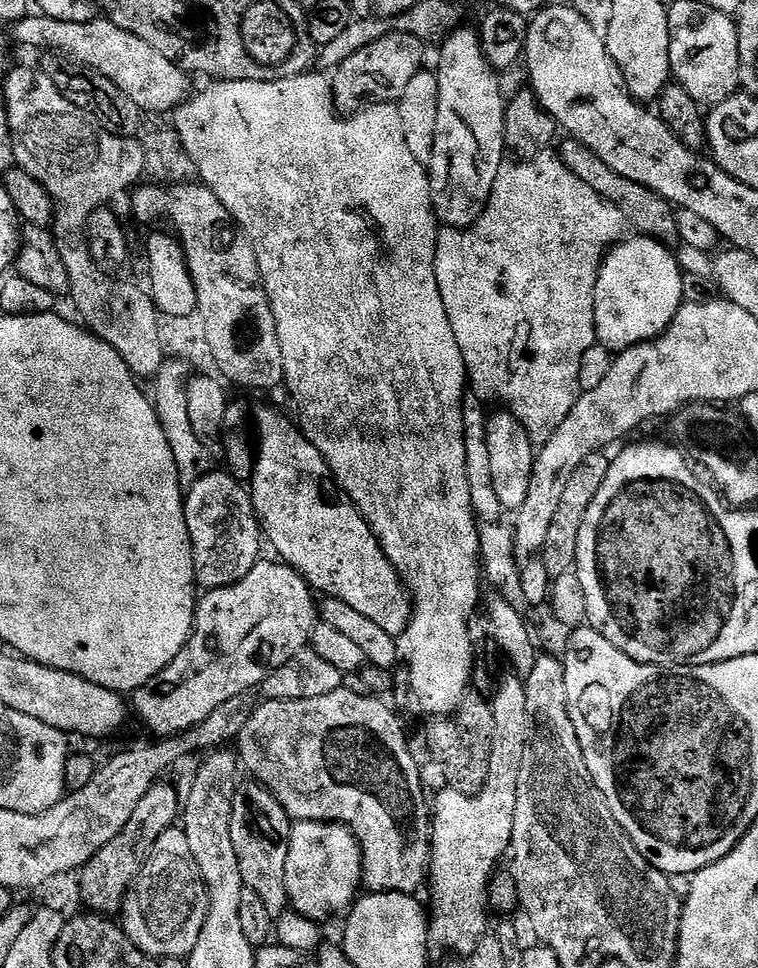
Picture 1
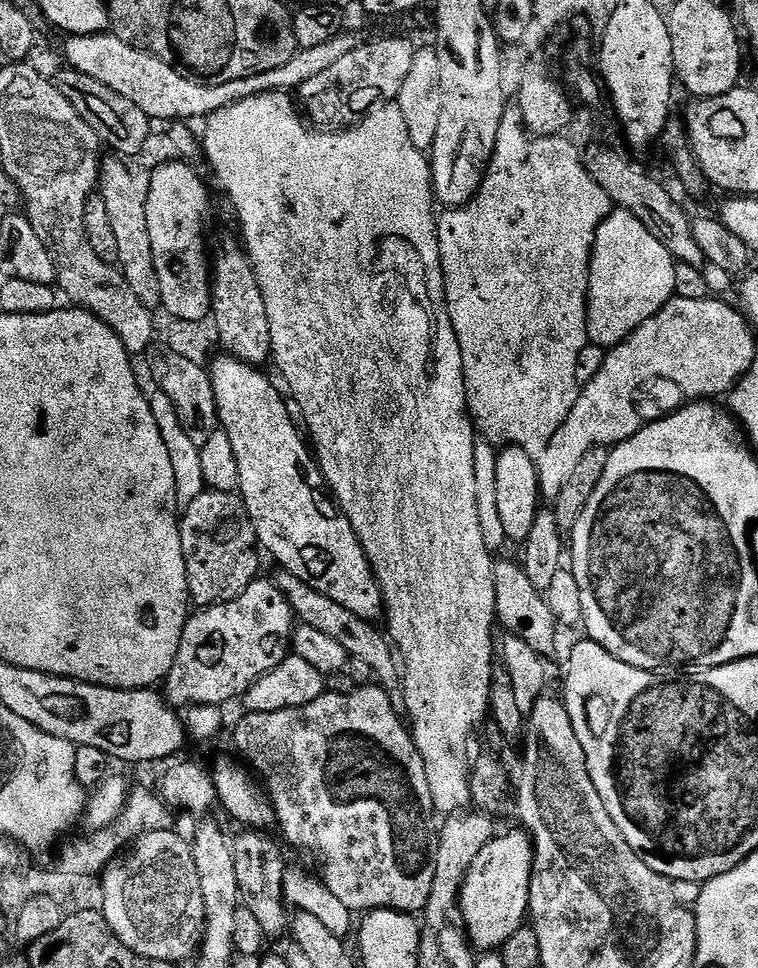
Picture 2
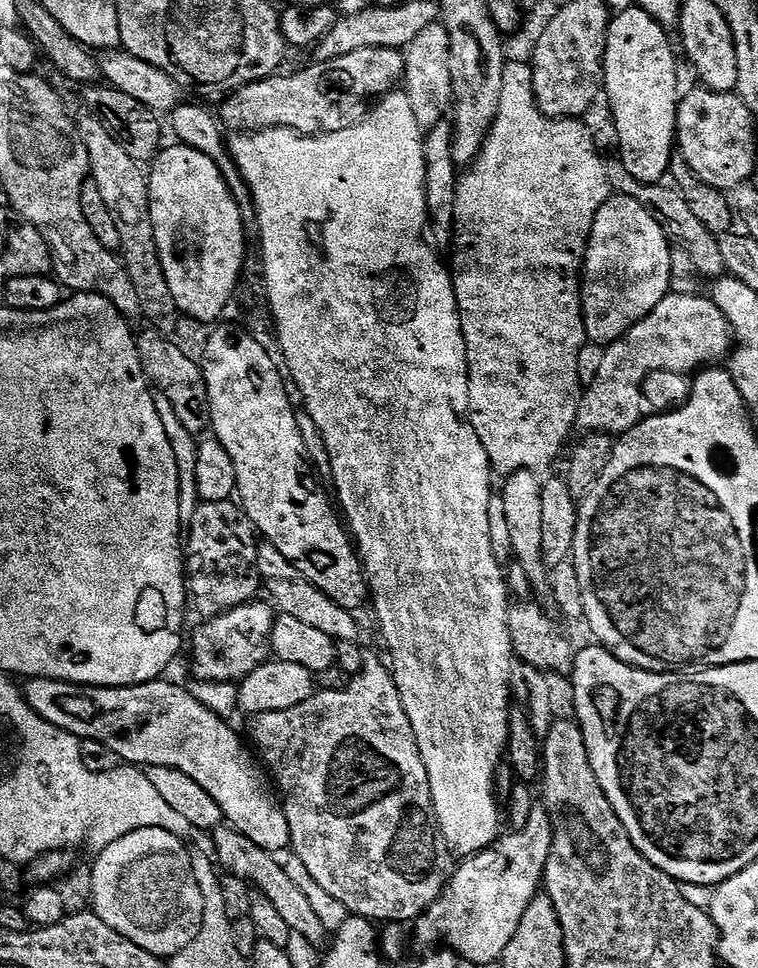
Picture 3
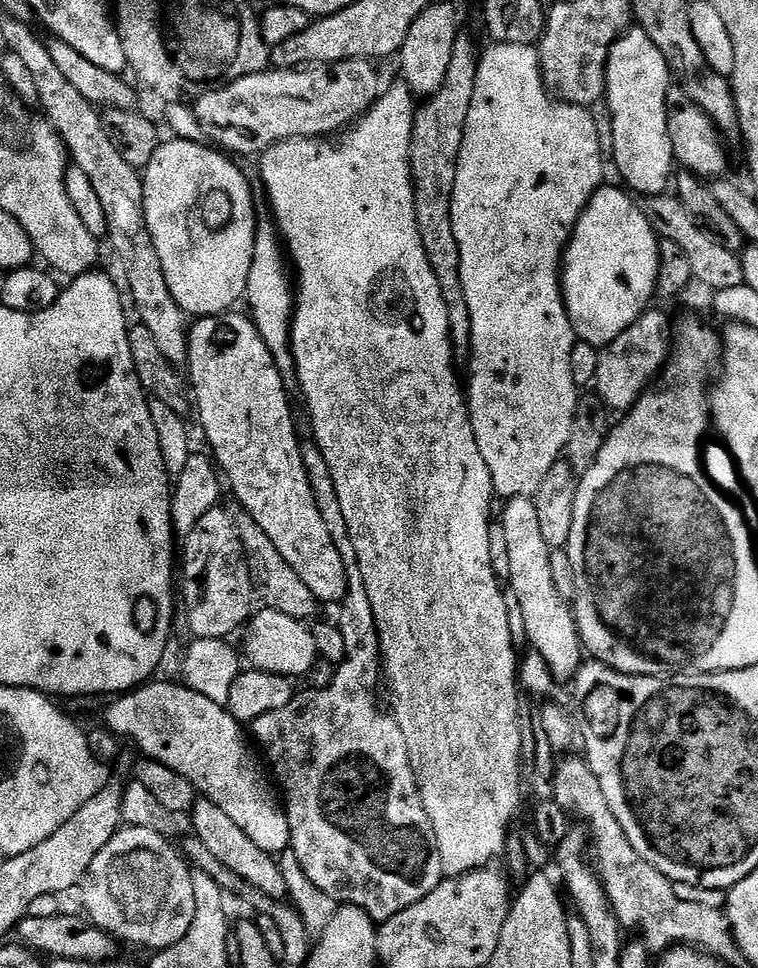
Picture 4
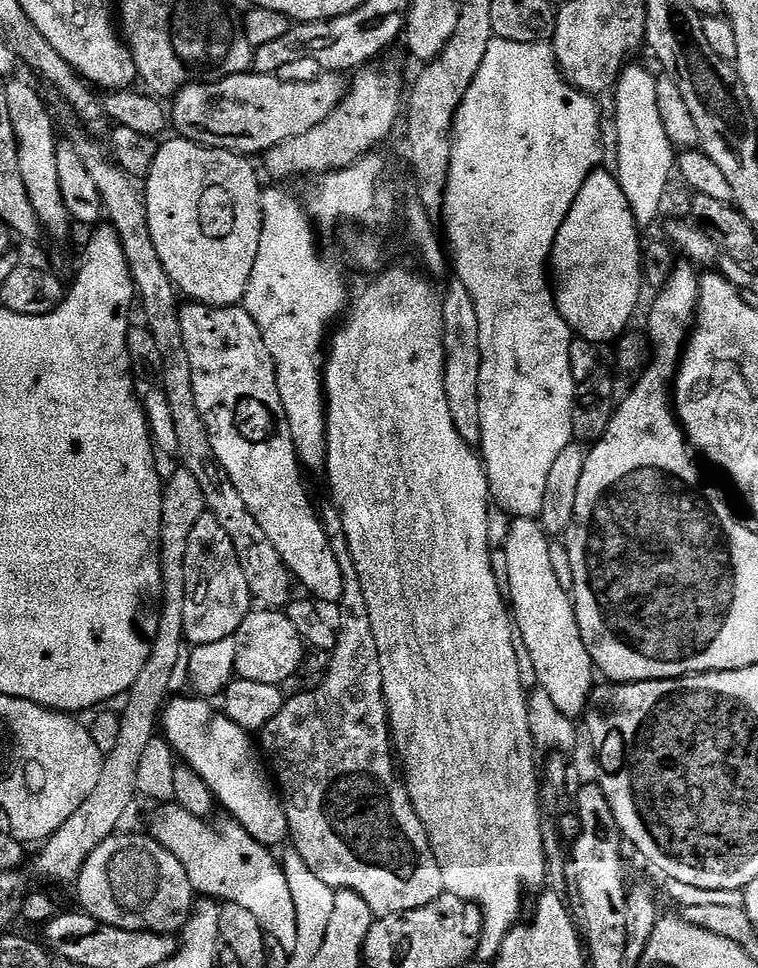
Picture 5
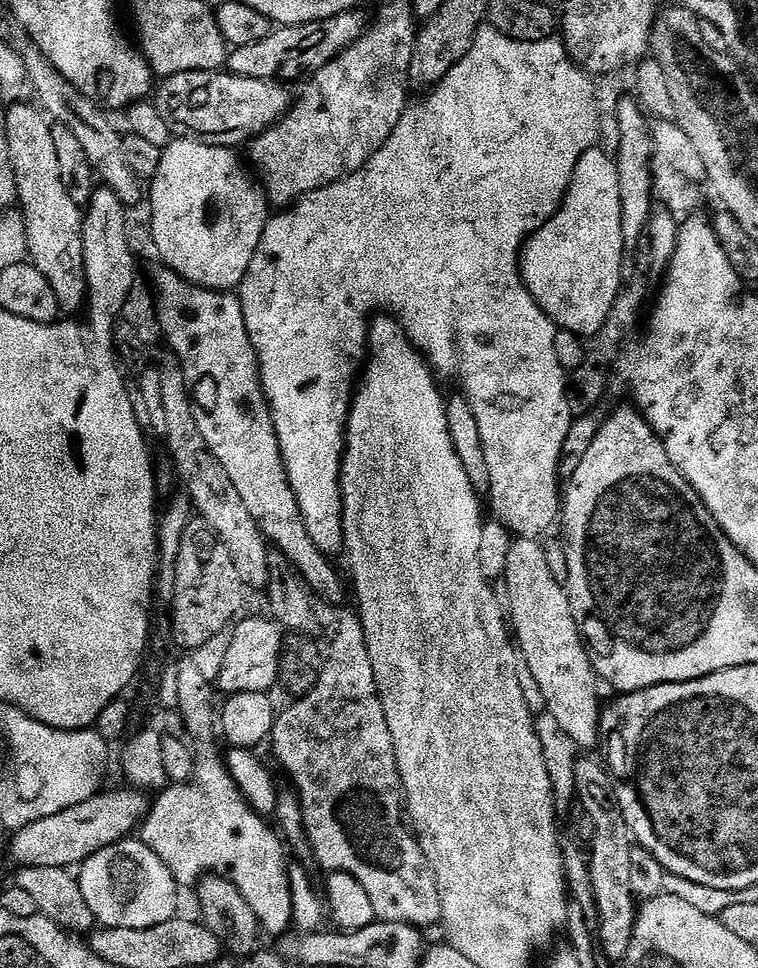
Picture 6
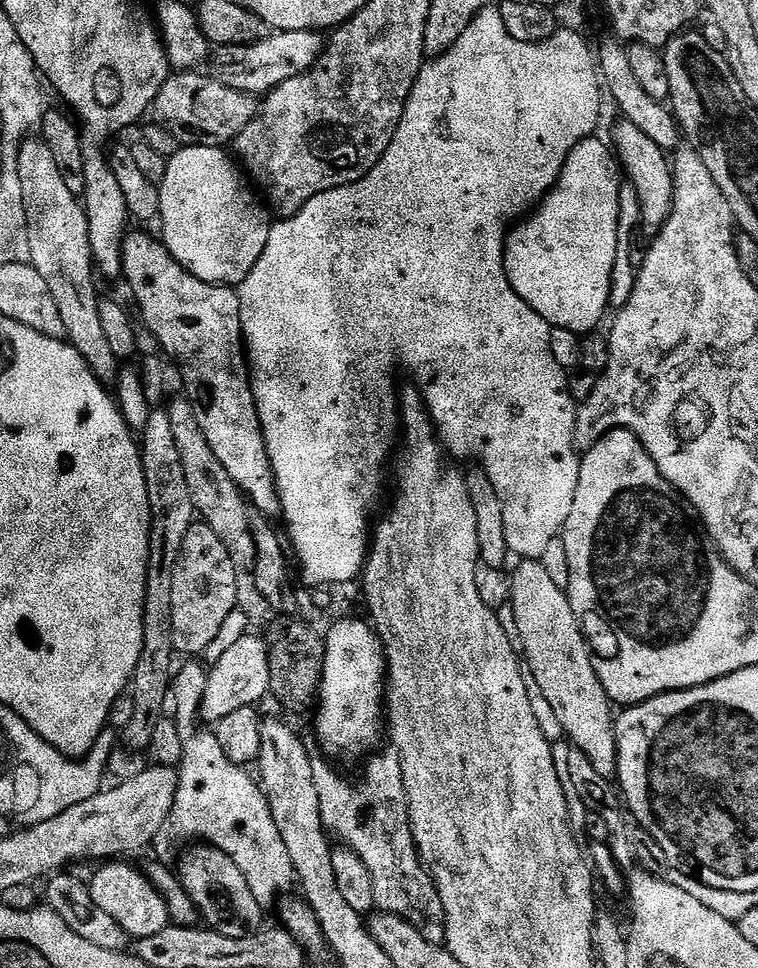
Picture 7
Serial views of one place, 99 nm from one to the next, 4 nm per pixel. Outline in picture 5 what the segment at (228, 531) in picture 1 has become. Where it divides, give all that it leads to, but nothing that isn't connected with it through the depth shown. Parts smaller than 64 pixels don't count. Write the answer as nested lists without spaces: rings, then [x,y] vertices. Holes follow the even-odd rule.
[[[204,512],[190,533],[186,549],[186,606],[182,610],[185,641],[195,646],[233,638],[253,608],[250,586],[246,586],[246,574],[242,574],[230,534],[222,530],[212,512]]]

